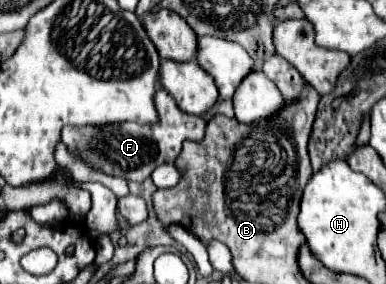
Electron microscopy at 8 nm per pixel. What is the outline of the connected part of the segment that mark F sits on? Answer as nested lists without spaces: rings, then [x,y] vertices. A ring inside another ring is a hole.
[[[158,89],[156,109],[160,115],[160,123],[146,127],[146,125],[108,125],[106,129],[62,129],[62,143],[70,147],[70,151],[82,153],[86,161],[100,167],[104,173],[110,175],[124,175],[130,181],[144,181],[160,163],[176,161],[184,141],[202,141],[206,121],[202,117],[186,115],[176,107],[176,101],[166,93],[166,89]]]

